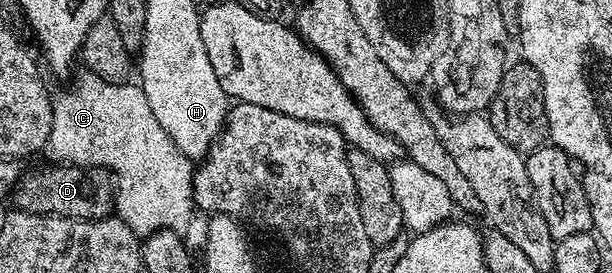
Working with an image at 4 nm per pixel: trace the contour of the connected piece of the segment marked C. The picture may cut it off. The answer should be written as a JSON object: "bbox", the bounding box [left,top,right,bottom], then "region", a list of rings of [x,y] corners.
{"bbox":[43,70,195,239],"region":[[[87,70],[78,72],[73,83],[52,100],[53,124],[43,148],[44,158],[47,157],[48,162],[54,164],[110,171],[115,186],[114,212],[137,237],[142,239],[165,229],[182,232],[195,213],[192,199],[194,162],[176,148],[165,129],[154,118],[141,85],[129,81],[113,84]]]}

